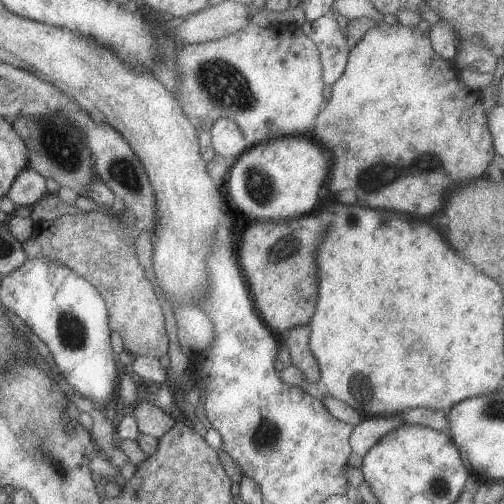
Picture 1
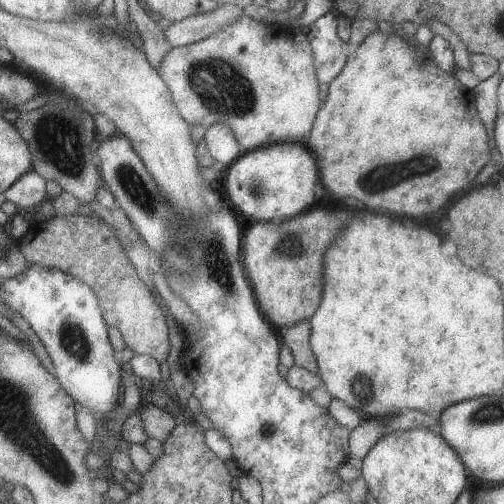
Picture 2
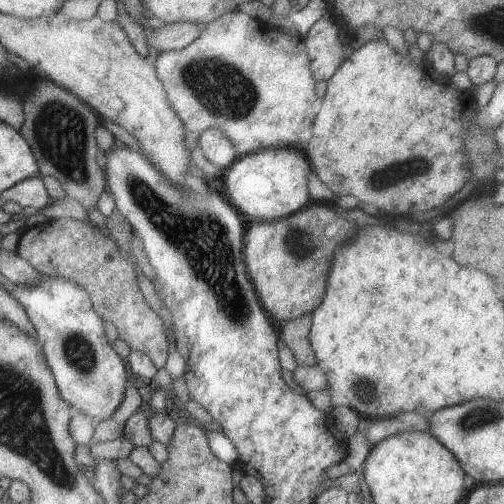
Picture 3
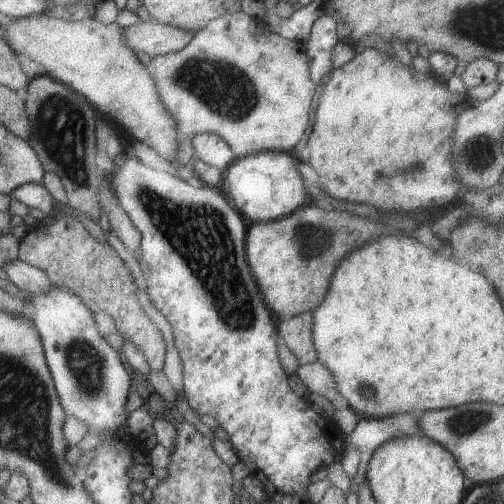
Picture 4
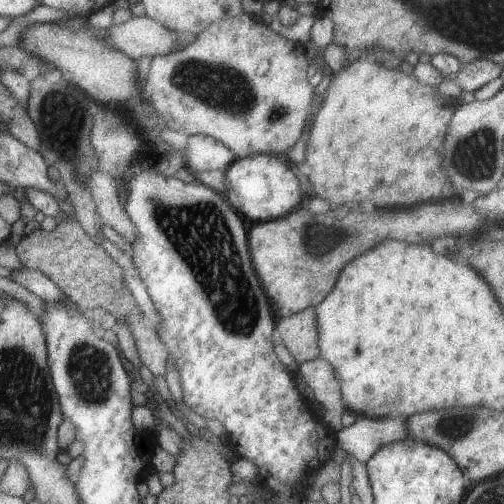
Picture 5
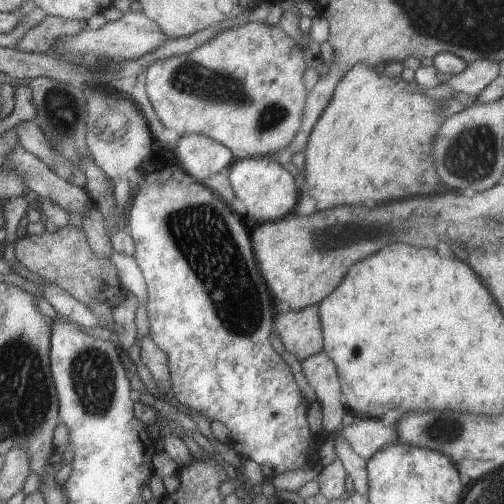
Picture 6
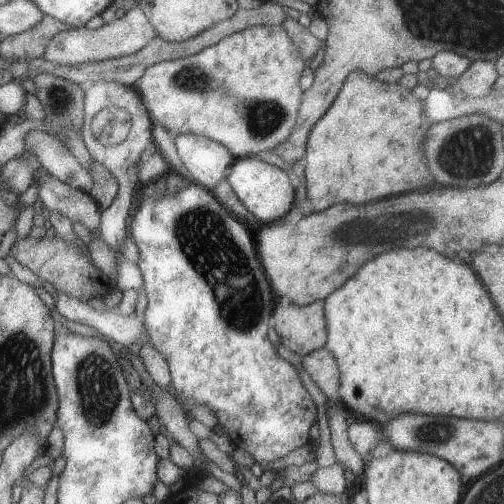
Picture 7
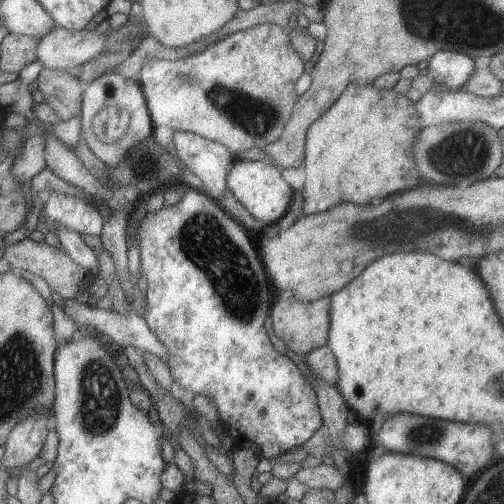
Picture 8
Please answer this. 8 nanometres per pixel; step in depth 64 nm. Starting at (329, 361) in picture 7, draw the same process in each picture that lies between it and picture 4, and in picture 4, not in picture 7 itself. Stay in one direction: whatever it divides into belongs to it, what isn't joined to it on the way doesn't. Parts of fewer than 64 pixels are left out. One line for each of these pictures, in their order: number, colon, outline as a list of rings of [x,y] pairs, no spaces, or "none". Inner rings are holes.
4: [[[319,360],[313,362],[313,364],[299,366],[295,374],[309,388],[309,394],[315,392],[315,394],[323,396],[329,402],[333,402],[333,400],[337,400],[341,396],[339,390],[337,390],[337,384],[335,384],[335,378],[333,378],[331,370],[327,370],[327,366],[323,362],[319,362]]]
5: [[[317,356],[315,360],[303,362],[297,370],[307,386],[315,392],[315,402],[325,408],[325,412],[321,414],[323,428],[327,428],[331,434],[337,434],[341,430],[341,416],[347,410],[343,404],[343,394],[335,368],[325,358]]]
6: [[[321,352],[305,358],[301,362],[301,368],[323,410],[323,430],[335,434],[341,428],[341,418],[347,414],[347,408],[341,400],[337,366],[325,352]]]

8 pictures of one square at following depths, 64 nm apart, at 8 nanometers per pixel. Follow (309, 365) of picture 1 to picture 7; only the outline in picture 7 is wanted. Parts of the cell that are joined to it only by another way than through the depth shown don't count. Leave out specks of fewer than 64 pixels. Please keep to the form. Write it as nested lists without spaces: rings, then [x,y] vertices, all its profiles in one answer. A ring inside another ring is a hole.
[[[325,300],[313,302],[309,306],[277,302],[273,308],[271,324],[279,334],[279,344],[289,348],[297,358],[325,348],[327,324],[323,308]]]

